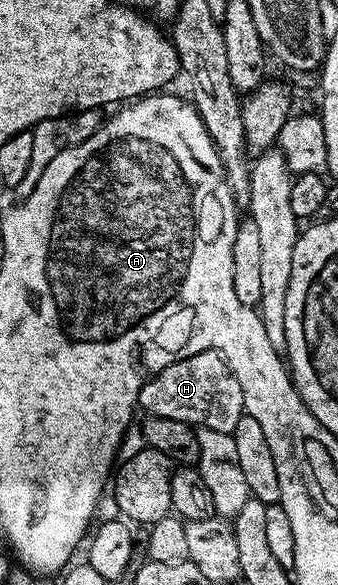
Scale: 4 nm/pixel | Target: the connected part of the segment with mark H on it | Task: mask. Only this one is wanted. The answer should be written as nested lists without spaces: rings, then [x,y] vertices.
[[[214,349],[181,359],[144,380],[137,405],[151,417],[173,419],[203,431],[228,435],[234,434],[235,424],[245,413],[243,392],[231,374],[231,366],[222,352]]]

